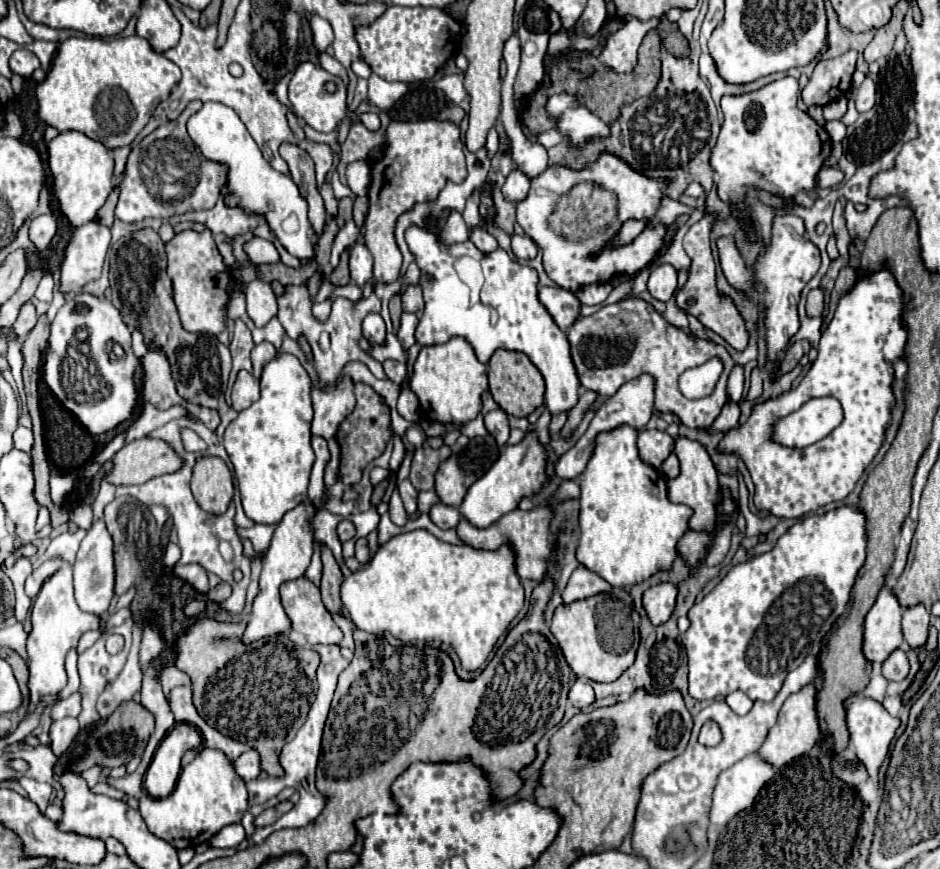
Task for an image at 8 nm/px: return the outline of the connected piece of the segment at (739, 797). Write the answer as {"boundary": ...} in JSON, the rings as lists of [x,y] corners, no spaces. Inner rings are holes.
{"boundary":[[[750,754],[744,760],[736,762],[732,768],[724,770],[718,776],[718,782],[714,786],[714,794],[712,794],[712,806],[710,806],[710,824],[712,826],[722,826],[726,824],[730,818],[734,818],[738,812],[742,812],[744,808],[752,806],[752,802],[756,800],[760,788],[774,776],[774,768],[764,762],[758,754]]]}

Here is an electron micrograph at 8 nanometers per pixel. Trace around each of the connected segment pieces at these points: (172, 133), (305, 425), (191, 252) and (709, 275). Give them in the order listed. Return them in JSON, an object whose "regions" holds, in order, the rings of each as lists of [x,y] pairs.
{"regions":[[[[200,100],[190,102],[180,118],[168,122],[166,126],[160,126],[136,148],[132,148],[120,182],[120,200],[116,206],[116,218],[120,222],[136,224],[144,218],[170,218],[192,210],[208,210],[218,202],[220,190],[226,184],[226,166],[202,158],[196,144],[186,132],[186,120],[200,108]]],[[[278,354],[270,360],[260,378],[260,398],[228,424],[224,448],[238,478],[242,506],[248,518],[260,524],[278,524],[288,510],[308,500],[308,480],[314,464],[310,446],[312,380],[300,360],[292,354]]],[[[184,230],[176,234],[172,242],[166,244],[166,254],[168,254],[168,274],[174,282],[174,302],[178,306],[184,330],[220,334],[224,330],[232,278],[228,274],[228,266],[222,262],[222,256],[218,254],[210,230],[204,232]]],[[[704,216],[698,224],[694,224],[686,236],[684,236],[684,250],[688,252],[692,266],[690,266],[690,276],[684,288],[676,292],[676,304],[680,310],[686,314],[692,314],[706,327],[719,334],[738,352],[743,351],[749,340],[749,333],[745,327],[745,322],[733,304],[732,300],[726,296],[718,294],[716,285],[716,264],[712,258],[710,250],[710,226],[712,226],[712,216]]]]}

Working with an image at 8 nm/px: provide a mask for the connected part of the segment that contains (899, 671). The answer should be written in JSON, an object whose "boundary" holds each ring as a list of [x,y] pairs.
{"boundary":[[[900,648],[894,650],[886,658],[886,662],[882,662],[882,676],[886,680],[904,680],[906,674],[908,674],[908,670],[910,670],[908,658],[906,658],[906,654]]]}

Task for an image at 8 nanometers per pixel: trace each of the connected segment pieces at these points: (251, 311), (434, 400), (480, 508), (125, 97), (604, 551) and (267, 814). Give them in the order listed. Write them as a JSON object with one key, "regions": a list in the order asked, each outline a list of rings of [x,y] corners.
{"regions":[[[[252,280],[246,288],[246,310],[252,322],[270,322],[278,314],[276,296],[268,282]]],[[[456,336],[446,344],[424,346],[414,362],[410,390],[418,396],[424,414],[440,424],[466,424],[482,410],[482,392],[488,390],[488,368],[478,362],[472,346]]],[[[528,432],[526,438],[520,444],[506,446],[506,452],[494,462],[494,466],[478,480],[470,490],[466,492],[466,498],[460,504],[460,514],[476,528],[486,528],[500,520],[510,510],[518,508],[518,502],[524,496],[532,496],[536,490],[540,490],[546,482],[546,450],[536,440],[534,432]]],[[[140,36],[116,40],[68,38],[58,46],[46,80],[36,88],[38,116],[58,132],[78,130],[114,150],[136,138],[180,78],[180,68],[156,54],[148,40]]],[[[622,424],[622,426],[614,428],[614,430],[608,430],[608,432],[598,434],[598,436],[596,436],[594,450],[592,450],[592,456],[590,456],[590,462],[588,462],[588,468],[578,476],[578,482],[580,482],[580,540],[578,540],[578,548],[576,548],[576,558],[578,558],[578,562],[584,564],[588,570],[600,574],[608,584],[618,586],[618,588],[630,588],[630,586],[634,586],[634,584],[640,584],[640,582],[648,580],[650,576],[658,574],[660,570],[668,572],[668,570],[672,568],[674,560],[678,558],[678,550],[676,550],[678,540],[682,538],[682,534],[686,534],[686,530],[690,530],[688,520],[690,520],[690,516],[694,514],[694,510],[692,510],[690,506],[686,506],[686,504],[674,504],[674,502],[668,500],[668,486],[666,486],[668,478],[666,478],[660,470],[656,470],[654,466],[644,464],[644,462],[640,460],[636,440],[638,440],[638,430],[632,428],[632,426],[628,426],[628,424]]],[[[268,808],[268,810],[264,810],[258,818],[256,818],[256,826],[268,826],[268,824],[274,824],[276,820],[278,820],[278,816],[280,816],[280,812],[276,810],[276,808]]]]}

